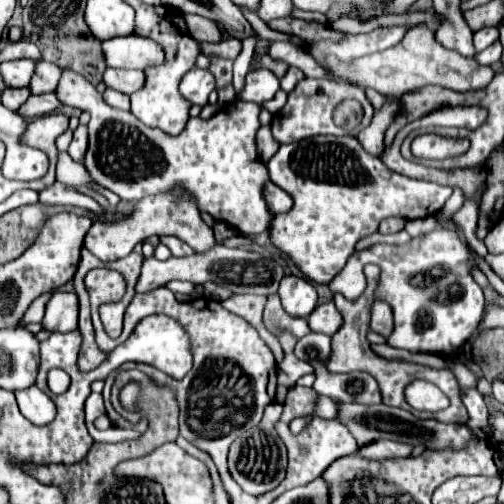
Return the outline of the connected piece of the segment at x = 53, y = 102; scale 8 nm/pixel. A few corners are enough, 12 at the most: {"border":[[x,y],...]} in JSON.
{"border":[[29,96],[17,110],[23,118],[37,118],[61,108],[57,96]]}

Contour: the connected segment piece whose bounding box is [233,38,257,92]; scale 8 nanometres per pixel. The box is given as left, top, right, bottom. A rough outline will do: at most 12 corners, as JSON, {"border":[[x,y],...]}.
{"border":[[255,38],[243,42],[241,54],[233,64],[233,86],[241,92],[249,62],[253,58]]}

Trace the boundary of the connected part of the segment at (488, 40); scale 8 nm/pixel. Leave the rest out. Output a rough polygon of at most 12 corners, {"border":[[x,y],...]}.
{"border":[[497,26],[473,34],[475,50],[481,52],[499,40]]}

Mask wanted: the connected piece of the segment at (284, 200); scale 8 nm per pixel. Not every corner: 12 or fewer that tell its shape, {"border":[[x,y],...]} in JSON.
{"border":[[273,182],[265,184],[269,210],[287,212],[293,204],[287,192]]}

